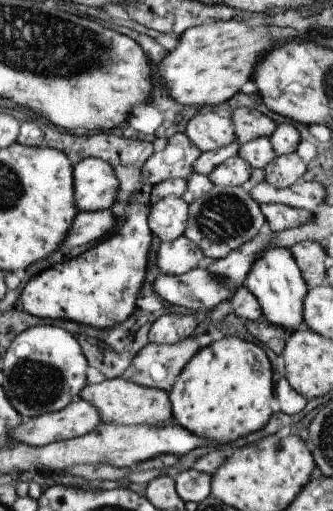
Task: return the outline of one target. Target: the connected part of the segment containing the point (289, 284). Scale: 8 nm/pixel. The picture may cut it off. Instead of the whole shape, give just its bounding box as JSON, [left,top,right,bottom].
[242,245,308,332]

